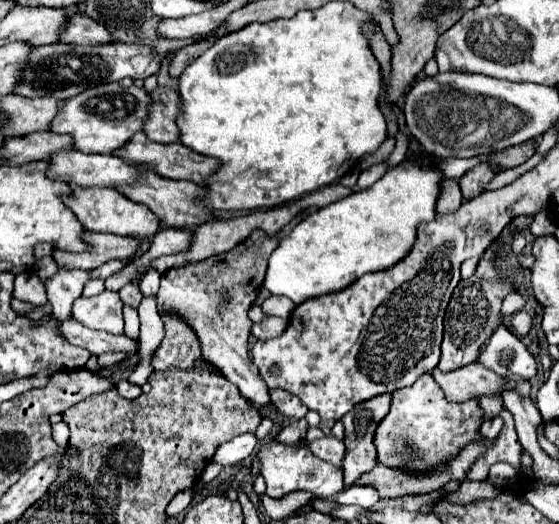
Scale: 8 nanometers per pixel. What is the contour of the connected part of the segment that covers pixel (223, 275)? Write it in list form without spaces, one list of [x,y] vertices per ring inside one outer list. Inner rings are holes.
[[[299,215],[295,216],[281,233],[273,237],[267,237],[261,229],[255,229],[243,243],[235,245],[227,253],[207,257],[203,261],[187,261],[183,267],[165,271],[161,275],[159,293],[155,295],[159,313],[179,315],[195,331],[201,343],[203,359],[217,365],[221,373],[239,387],[241,395],[257,407],[267,407],[271,401],[265,381],[261,381],[257,367],[251,365],[249,359],[247,339],[251,335],[253,321],[247,313],[253,307],[257,291],[263,285],[269,255],[279,245],[279,239],[288,236],[301,220]]]

